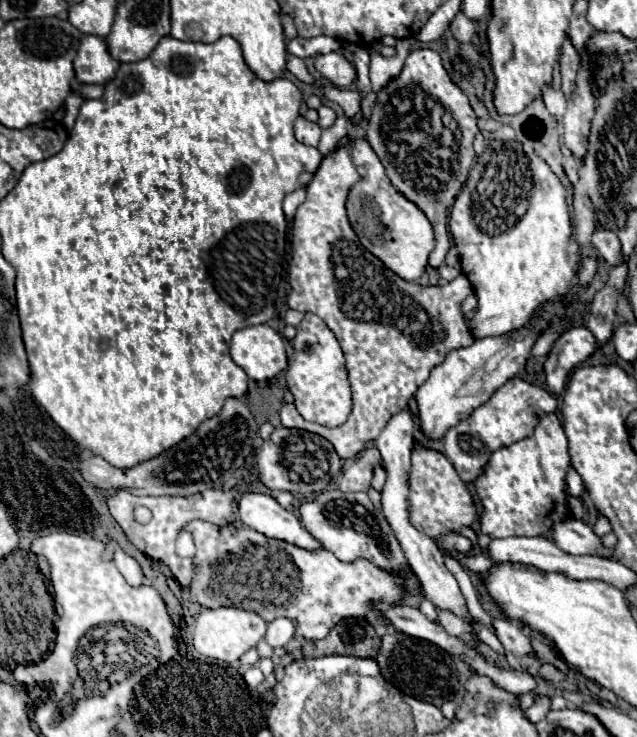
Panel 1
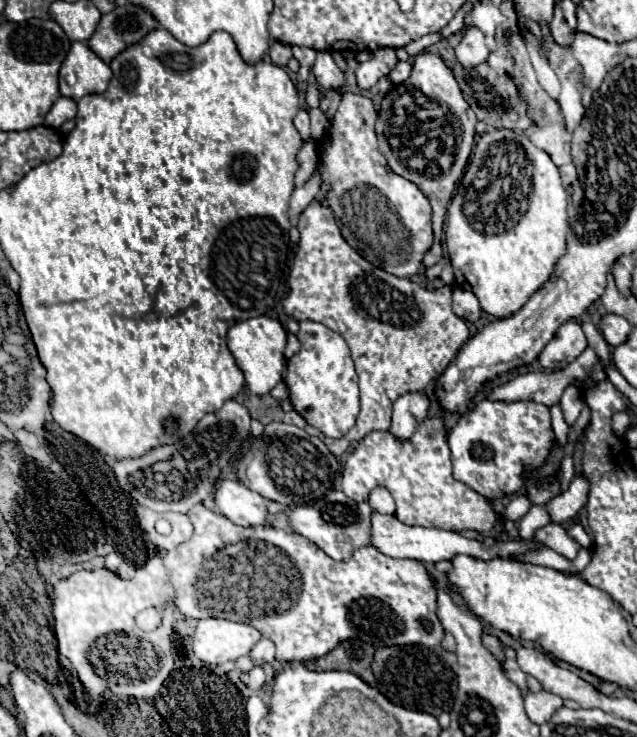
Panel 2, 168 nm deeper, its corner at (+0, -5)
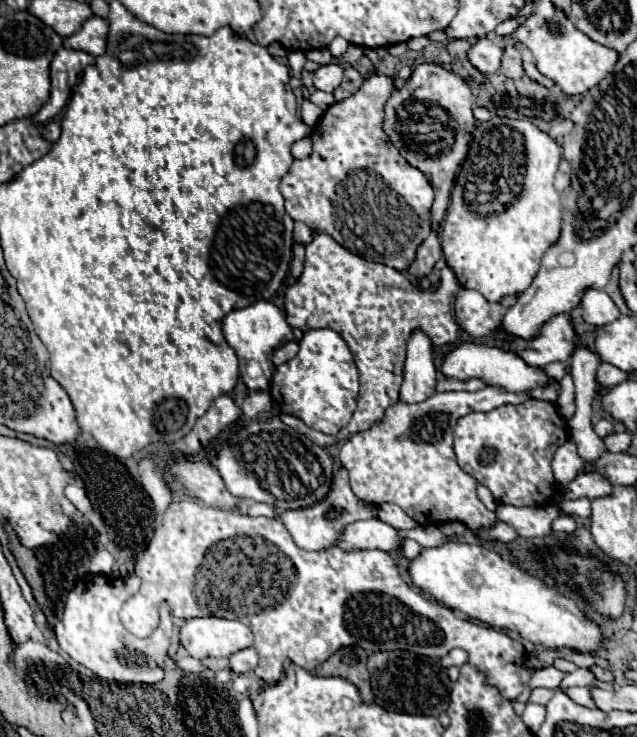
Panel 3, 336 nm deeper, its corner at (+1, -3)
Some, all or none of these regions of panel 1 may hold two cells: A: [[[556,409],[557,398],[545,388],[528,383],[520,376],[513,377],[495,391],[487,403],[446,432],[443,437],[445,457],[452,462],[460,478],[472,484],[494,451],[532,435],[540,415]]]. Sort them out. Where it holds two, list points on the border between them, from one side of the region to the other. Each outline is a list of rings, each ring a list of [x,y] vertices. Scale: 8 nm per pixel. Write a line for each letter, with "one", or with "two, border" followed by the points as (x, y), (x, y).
A: one

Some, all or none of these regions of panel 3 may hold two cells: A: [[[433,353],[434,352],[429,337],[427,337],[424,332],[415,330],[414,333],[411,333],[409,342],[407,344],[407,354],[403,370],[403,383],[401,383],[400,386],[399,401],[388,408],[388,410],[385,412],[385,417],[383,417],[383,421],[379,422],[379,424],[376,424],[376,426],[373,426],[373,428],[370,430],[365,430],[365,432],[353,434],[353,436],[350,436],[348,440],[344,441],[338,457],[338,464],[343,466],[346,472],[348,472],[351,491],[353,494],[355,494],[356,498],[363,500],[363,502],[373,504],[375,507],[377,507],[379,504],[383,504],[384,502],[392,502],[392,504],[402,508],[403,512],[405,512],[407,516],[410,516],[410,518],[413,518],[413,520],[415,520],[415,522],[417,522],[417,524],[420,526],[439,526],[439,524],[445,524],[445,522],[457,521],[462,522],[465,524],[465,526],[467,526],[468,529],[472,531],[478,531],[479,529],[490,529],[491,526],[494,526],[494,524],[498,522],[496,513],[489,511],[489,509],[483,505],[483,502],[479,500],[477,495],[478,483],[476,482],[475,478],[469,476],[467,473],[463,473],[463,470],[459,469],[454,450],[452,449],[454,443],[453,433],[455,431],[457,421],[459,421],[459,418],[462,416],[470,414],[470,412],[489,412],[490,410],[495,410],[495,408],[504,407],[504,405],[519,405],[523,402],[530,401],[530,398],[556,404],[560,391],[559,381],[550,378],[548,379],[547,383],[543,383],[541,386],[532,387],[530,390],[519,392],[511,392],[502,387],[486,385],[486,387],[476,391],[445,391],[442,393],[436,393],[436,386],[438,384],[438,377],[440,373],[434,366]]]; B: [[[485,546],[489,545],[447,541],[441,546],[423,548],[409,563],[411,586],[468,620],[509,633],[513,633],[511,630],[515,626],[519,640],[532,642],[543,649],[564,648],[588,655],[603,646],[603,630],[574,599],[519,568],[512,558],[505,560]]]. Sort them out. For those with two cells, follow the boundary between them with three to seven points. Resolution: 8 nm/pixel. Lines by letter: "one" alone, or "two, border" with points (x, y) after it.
A: two, border (436, 393), (423, 401), (410, 404), (399, 401)
B: one

